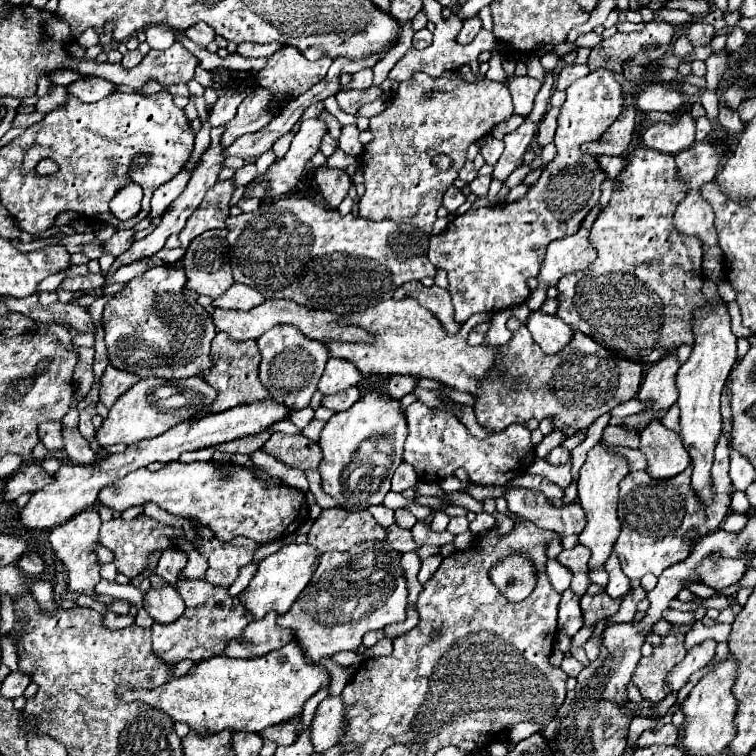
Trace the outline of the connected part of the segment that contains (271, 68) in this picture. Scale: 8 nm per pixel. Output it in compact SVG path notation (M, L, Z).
M281 47L273 57L269 57L267 67L257 73L257 81L261 87L273 89L275 95L301 95L327 75L331 63L331 57L307 61L295 47Z

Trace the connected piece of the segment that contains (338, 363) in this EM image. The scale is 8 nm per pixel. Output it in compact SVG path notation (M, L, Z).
M329 359L323 371L323 377L319 381L319 391L323 395L333 395L339 393L347 387L353 387L361 381L361 373L351 361L343 359Z

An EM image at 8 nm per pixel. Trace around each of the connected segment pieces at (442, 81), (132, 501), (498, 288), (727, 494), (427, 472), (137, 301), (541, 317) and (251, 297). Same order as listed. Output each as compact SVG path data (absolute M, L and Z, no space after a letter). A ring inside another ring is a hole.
M445 71L437 79L425 73L417 73L413 79L399 85L394 97L395 101L381 115L369 119L369 131L375 135L375 139L365 145L361 157L361 165L365 169L365 195L359 201L359 215L371 221L393 219L397 223L411 223L421 231L431 233L431 227L437 219L437 209L443 205L443 195L457 179L457 173L467 159L469 145L481 137L487 137L497 123L511 117L511 93L505 83L495 83L489 79L465 83L457 71ZM437 155L451 157L451 167L447 171L433 163L433 157Z
M217 461L167 463L159 471L137 469L121 481L103 487L97 501L119 513L133 505L155 503L173 515L195 519L201 525L211 527L221 541L231 541L243 535L261 545L295 533L309 519L309 505L303 491L287 485L269 487L249 469L221 465Z
M597 69L589 75L585 75L583 79L573 81L567 87L567 99L565 99L561 113L559 113L559 125L557 125L557 133L555 133L555 141L553 141L557 147L557 155L545 167L543 175L527 191L527 195L523 199L519 199L515 203L507 203L507 205L469 209L465 215L455 217L443 233L431 237L427 255L435 267L445 269L449 275L447 291L451 293L451 299L453 299L457 323L465 323L475 313L495 313L499 309L509 309L513 305L523 303L529 297L527 279L537 277L539 267L545 257L545 251L547 251L547 245L555 239L569 237L571 233L577 233L577 227L587 217L589 209L593 209L593 205L597 205L597 201L601 197L601 183L607 179L607 175L593 155L579 153L579 149L583 143L601 139L603 133L613 125L613 121L619 117L621 111L623 111L623 95L621 95L621 87L611 71Z
M721 435L715 449L715 463L711 467L713 481L713 503L701 505L697 493L691 487L691 467L673 479L653 479L647 471L629 473L621 481L619 491L619 521L621 535L615 543L615 553L619 555L623 573L629 579L641 579L645 573L661 575L667 567L685 561L693 551L693 543L713 531L717 531L723 519L731 511L731 495L735 491L729 477L729 445L725 435ZM689 531L697 531L693 539L687 537Z
M413 407L405 409L409 435L405 441L403 461L413 465L421 481L441 481L455 473L455 469L463 467L469 475L469 481L483 487L501 487L515 479L513 471L525 471L535 457L535 447L531 443L531 431L523 425L509 425L507 429L495 433L491 441L473 437L467 427L447 411L435 411L429 407Z
M161 265L145 271L141 277L135 277L127 283L127 287L113 295L113 299L105 305L103 311L103 329L105 329L105 345L109 353L109 363L117 369L135 373L141 379L147 377L163 377L163 379L187 379L201 375L203 371L213 367L211 361L211 341L217 335L211 315L197 303L189 301L183 293L187 283L185 271L175 265Z
M535 311L529 315L525 325L531 331L533 341L549 355L561 351L573 339L573 329L557 315L545 315L541 311Z
M235 283L223 297L213 301L213 307L249 311L249 309L261 305L261 301L265 301L265 297L257 289L251 289L251 287L245 287L241 283Z

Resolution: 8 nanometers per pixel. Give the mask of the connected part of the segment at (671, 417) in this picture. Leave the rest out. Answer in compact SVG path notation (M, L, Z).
M673 405L673 407L667 411L667 415L661 419L661 423L663 423L667 429L679 433L679 407Z

